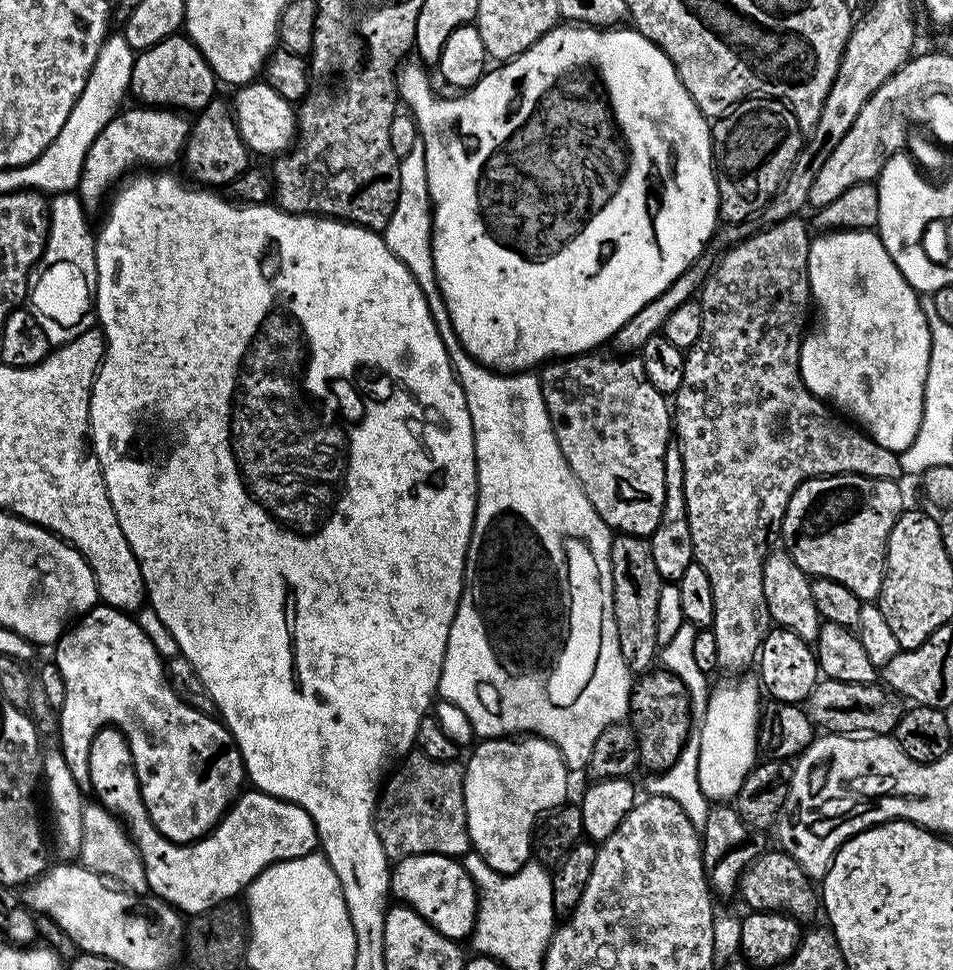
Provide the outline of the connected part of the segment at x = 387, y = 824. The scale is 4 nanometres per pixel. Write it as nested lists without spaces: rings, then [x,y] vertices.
[[[423,754],[408,756],[404,765],[385,779],[376,802],[376,833],[393,861],[414,854],[442,854],[461,858],[472,848],[472,839],[466,826],[464,801],[464,768],[451,760],[435,760]]]

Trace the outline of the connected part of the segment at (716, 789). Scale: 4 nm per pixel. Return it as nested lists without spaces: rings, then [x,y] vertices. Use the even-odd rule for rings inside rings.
[[[728,676],[712,688],[694,751],[698,762],[698,782],[709,801],[724,802],[735,797],[742,782],[757,763],[756,723],[760,720],[761,685],[757,677]]]

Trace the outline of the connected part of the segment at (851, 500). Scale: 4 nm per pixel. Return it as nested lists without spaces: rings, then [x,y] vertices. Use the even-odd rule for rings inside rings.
[[[859,472],[805,478],[792,492],[782,521],[784,536],[788,539],[786,547],[792,553],[794,562],[798,562],[798,566],[809,577],[825,576],[842,582],[854,595],[861,598],[879,597],[882,591],[880,583],[884,580],[888,538],[896,521],[901,519],[903,512],[900,511],[904,508],[904,496],[896,483],[895,479],[886,476],[873,478],[862,476]]]

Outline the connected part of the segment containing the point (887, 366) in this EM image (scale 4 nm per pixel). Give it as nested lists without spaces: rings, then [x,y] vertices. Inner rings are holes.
[[[828,230],[825,236],[818,237],[809,246],[806,279],[817,320],[800,342],[800,378],[819,400],[825,396],[836,396],[840,406],[852,404],[852,409],[856,408],[852,416],[860,412],[855,419],[863,425],[867,435],[876,440],[878,446],[899,454],[911,446],[924,423],[924,380],[928,367],[924,366],[924,360],[916,360],[916,364],[912,364],[912,356],[920,356],[924,348],[931,348],[934,332],[924,321],[924,312],[920,309],[920,300],[912,289],[913,285],[901,274],[900,265],[894,256],[892,260],[891,254],[889,245],[872,230]],[[824,328],[841,328],[844,331],[841,333],[860,348],[860,364],[868,364],[868,368],[864,368],[864,372],[860,372],[860,368],[852,372],[848,364],[836,364],[836,360],[828,356],[828,344],[837,340],[837,333],[827,332]],[[860,376],[864,376],[864,392],[860,392]]]

